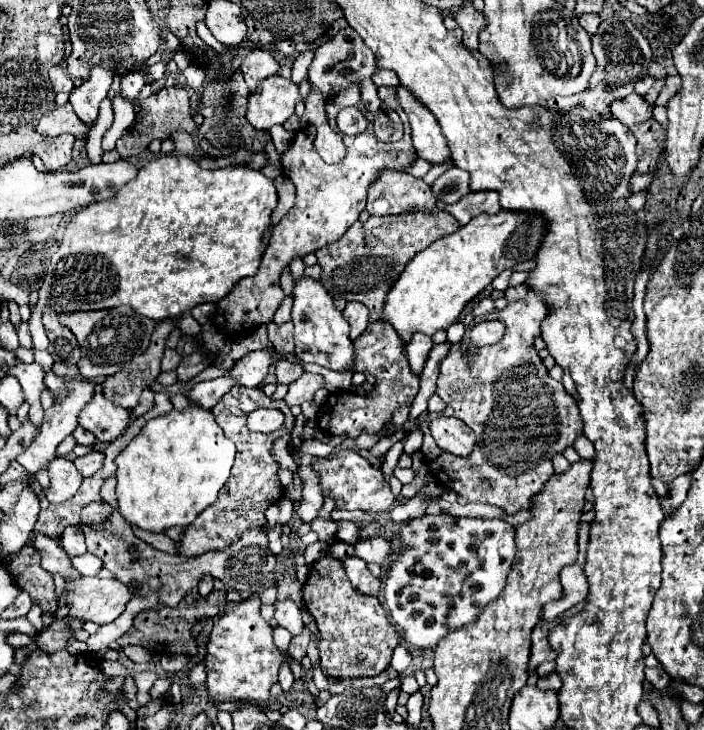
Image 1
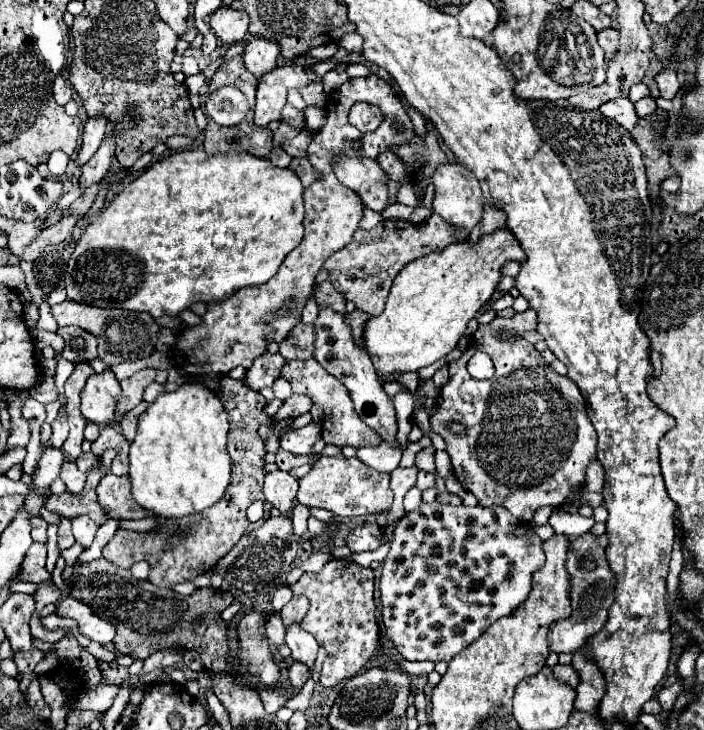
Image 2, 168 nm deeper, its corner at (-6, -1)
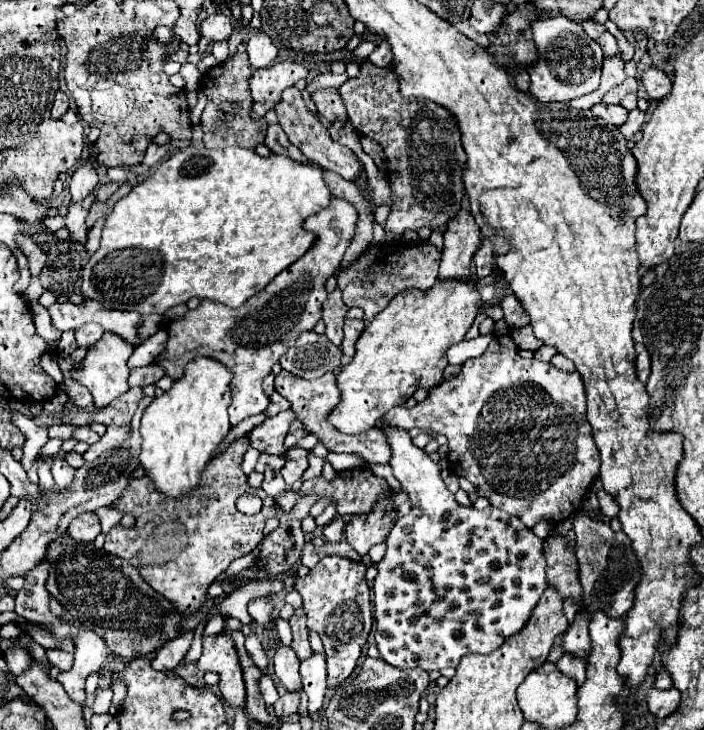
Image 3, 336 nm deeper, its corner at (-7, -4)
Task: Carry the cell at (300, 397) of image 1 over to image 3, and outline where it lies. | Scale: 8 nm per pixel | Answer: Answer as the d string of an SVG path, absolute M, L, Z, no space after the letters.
M283 411L271 419L265 419L251 433L247 433L251 447L261 453L271 453L271 455L285 453L283 439L289 433L289 425L293 419L295 415L291 415L291 411Z

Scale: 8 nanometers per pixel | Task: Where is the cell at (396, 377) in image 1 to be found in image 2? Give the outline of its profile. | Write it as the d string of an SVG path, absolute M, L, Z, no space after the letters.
M314 358L310 360L288 360L282 368L282 376L290 380L294 394L308 394L314 404L320 404L324 408L324 420L322 420L322 438L328 444L338 446L376 446L382 442L380 434L370 428L366 422L360 420L360 416L352 408L350 394L346 386L342 386L338 380L334 380Z

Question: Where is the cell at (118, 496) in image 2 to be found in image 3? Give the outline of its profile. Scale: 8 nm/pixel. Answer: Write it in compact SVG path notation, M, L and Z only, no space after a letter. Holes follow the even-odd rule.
M243 437L229 445L223 455L211 459L193 495L183 495L179 499L167 497L153 489L155 485L149 477L139 477L131 479L127 491L123 491L123 495L113 503L123 513L131 513L135 525L129 529L113 527L107 533L105 551L127 559L135 569L139 569L141 577L159 595L169 599L185 619L203 607L209 585L227 571L231 561L251 553L261 543L267 519L276 515L275 501L267 497L261 487L249 487L247 477L239 469L247 449L249 443L247 437ZM245 493L257 495L263 501L257 515L237 511L235 501Z

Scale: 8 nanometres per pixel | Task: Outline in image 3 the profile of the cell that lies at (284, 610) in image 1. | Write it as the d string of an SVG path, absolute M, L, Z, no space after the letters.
M313 653L311 659L305 659L301 663L301 677L303 677L303 689L309 697L307 709L309 713L319 713L323 709L323 699L327 689L325 657L319 653Z

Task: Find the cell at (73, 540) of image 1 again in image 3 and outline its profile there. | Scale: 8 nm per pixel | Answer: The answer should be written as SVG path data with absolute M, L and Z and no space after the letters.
M83 513L69 523L67 533L79 543L91 543L101 533L99 517L95 513Z

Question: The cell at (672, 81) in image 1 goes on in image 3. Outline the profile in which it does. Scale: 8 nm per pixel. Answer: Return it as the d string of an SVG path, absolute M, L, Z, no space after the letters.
M655 67L645 69L641 73L641 83L643 83L647 95L657 101L663 99L663 95L667 95L667 91L671 89L671 79L661 69L655 69Z

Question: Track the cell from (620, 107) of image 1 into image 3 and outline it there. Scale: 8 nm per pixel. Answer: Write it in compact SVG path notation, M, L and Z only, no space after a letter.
M597 103L593 105L593 117L603 119L609 125L623 125L627 121L629 111L623 109L621 105L607 105L607 103Z

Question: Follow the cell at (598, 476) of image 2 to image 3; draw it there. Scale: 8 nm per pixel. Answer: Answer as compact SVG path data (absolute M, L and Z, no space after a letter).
M599 491L599 493L597 493L597 499L599 499L599 505L601 505L601 511L603 511L609 519L615 519L617 513L619 513L619 505L615 503L615 499L613 499L607 491Z

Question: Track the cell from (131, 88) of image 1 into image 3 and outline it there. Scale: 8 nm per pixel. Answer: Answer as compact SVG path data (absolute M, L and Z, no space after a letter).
M87 197L79 203L73 203L69 205L69 211L65 217L51 217L45 220L44 226L47 233L53 233L57 231L59 227L67 227L69 229L69 241L73 243L85 243L87 241L87 223L85 223L85 217L89 213L89 207L91 203L95 201L95 197Z

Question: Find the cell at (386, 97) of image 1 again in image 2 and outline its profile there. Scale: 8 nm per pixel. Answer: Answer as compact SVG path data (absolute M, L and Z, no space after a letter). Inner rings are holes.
M372 74L366 78L350 78L346 84L328 96L326 104L326 124L314 132L314 138L308 146L308 160L312 168L318 174L318 180L314 180L304 190L304 238L294 248L286 260L282 262L282 268L278 268L276 276L270 278L262 286L254 288L242 288L242 292L236 292L234 296L208 304L208 310L204 314L202 326L190 326L180 332L174 360L176 366L184 370L186 376L200 376L210 390L218 390L218 376L226 374L234 366L248 368L254 360L254 356L260 356L266 352L268 342L282 342L288 332L300 322L300 314L304 308L304 302L314 294L314 278L326 258L334 254L336 250L342 250L354 236L362 216L364 216L364 204L362 198L356 196L354 190L346 188L334 174L334 158L340 152L350 152L346 146L340 146L340 108L352 108L356 102L368 102L382 110L382 124L376 132L362 136L362 152L360 156L366 158L378 158L382 152L390 150L390 146L400 146L410 142L414 134L412 120L400 100L396 96L394 88L382 80L380 76ZM392 122L400 122L404 126L402 134L396 134L392 130Z

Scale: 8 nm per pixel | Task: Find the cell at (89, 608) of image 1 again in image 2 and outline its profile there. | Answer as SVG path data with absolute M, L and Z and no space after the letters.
M74 596L66 598L58 608L58 616L74 618L80 624L80 632L86 634L90 640L96 640L100 644L110 644L116 636L116 628L106 618L98 616L86 602L76 600Z

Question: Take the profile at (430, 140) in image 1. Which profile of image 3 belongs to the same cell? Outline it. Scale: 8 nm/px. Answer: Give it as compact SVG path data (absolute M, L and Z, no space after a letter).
M467 211L455 219L455 223L449 223L449 229L443 235L445 247L443 247L443 259L439 267L439 279L469 279L469 265L473 253L479 249L481 243L481 231Z

